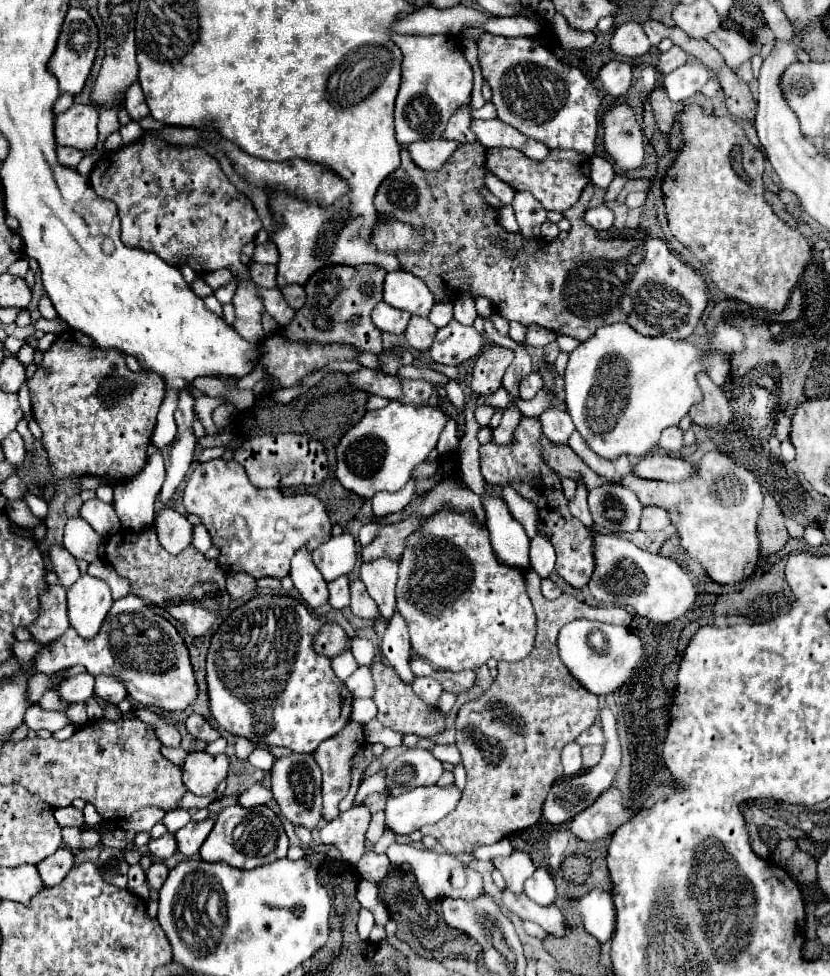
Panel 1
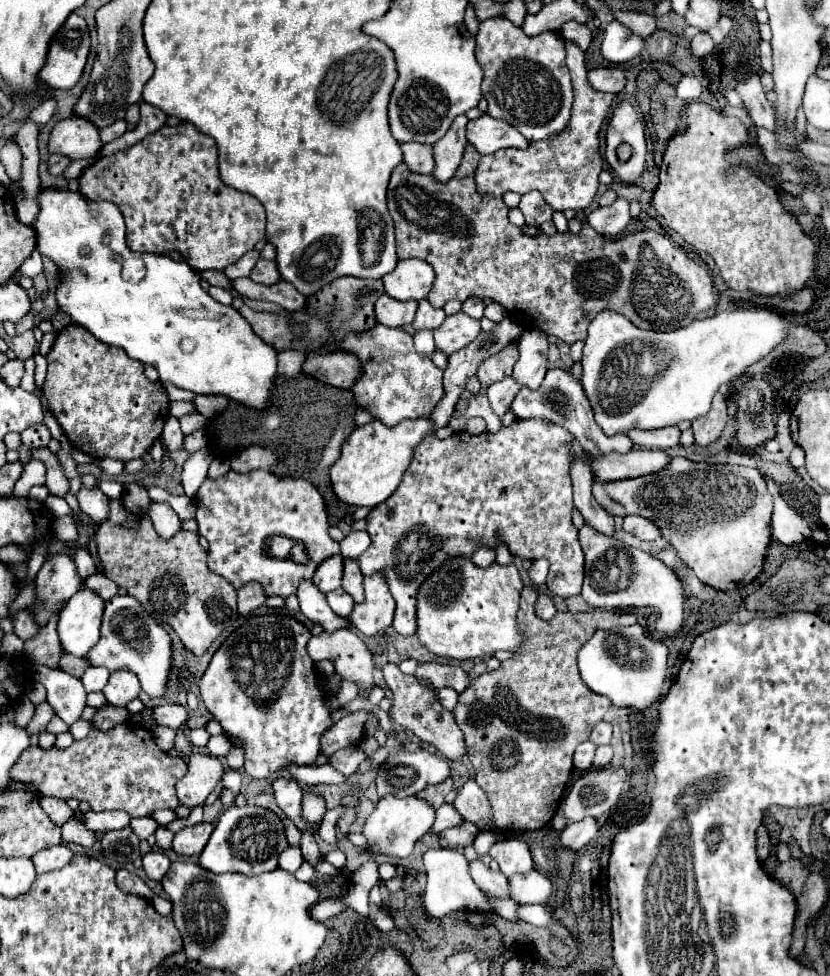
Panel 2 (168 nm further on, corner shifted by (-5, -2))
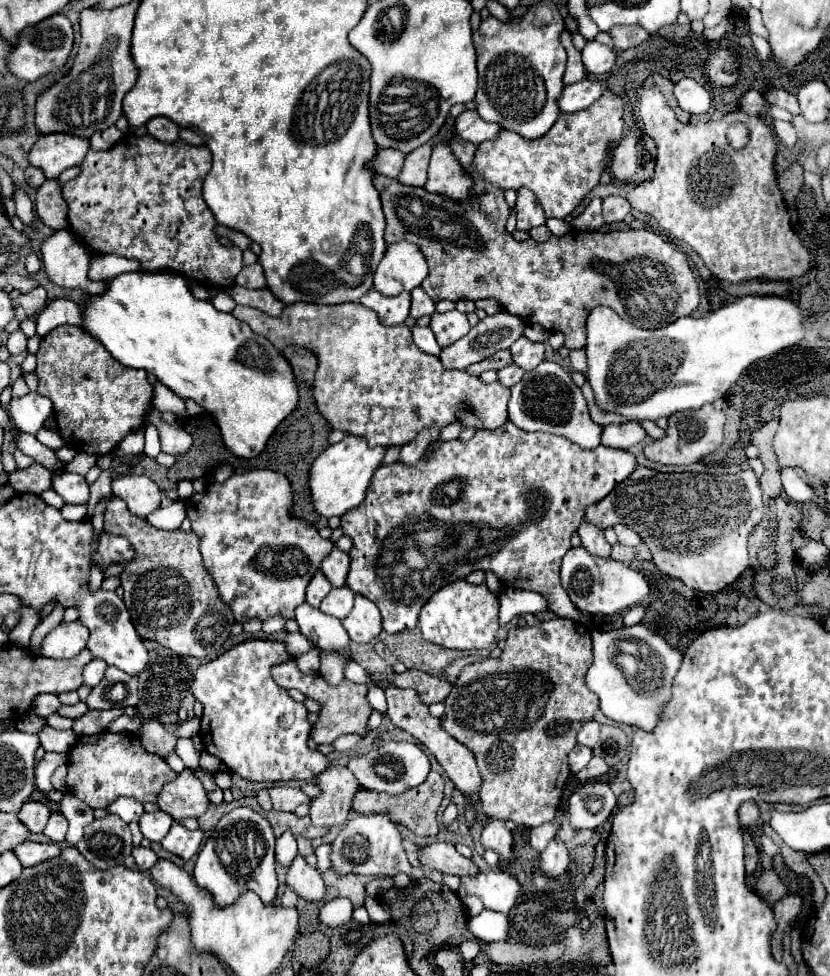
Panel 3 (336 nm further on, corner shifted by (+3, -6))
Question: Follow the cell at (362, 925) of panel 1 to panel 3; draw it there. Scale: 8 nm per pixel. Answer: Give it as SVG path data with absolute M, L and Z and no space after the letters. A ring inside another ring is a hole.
M336 897L320 909L320 923L328 927L344 925L352 919L352 911L354 911L354 905L348 897Z

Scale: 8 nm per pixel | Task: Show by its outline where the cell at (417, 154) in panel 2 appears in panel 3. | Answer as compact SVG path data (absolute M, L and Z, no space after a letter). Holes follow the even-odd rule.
M380 149L378 151L378 159L376 159L376 173L388 175L388 177L400 177L400 169L404 167L404 153L400 153L398 149Z

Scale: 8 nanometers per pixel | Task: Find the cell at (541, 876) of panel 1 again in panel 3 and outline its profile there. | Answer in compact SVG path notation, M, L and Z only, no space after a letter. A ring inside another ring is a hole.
M484 871L476 877L464 877L458 895L476 895L486 909L508 913L522 895L522 885L516 877L504 871Z

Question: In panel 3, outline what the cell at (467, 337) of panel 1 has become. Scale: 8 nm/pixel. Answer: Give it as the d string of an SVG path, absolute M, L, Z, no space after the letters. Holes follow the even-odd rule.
M448 311L448 313L434 313L430 319L430 329L438 341L440 347L448 347L452 343L456 343L458 339L462 339L468 331L468 319L464 313L460 311Z

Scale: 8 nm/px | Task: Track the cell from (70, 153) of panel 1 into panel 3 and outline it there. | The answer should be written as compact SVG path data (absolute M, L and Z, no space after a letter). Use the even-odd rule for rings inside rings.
M36 167L24 169L24 177L26 177L28 185L32 185L32 187L40 187L46 181L46 175L42 173L42 169L36 169Z

